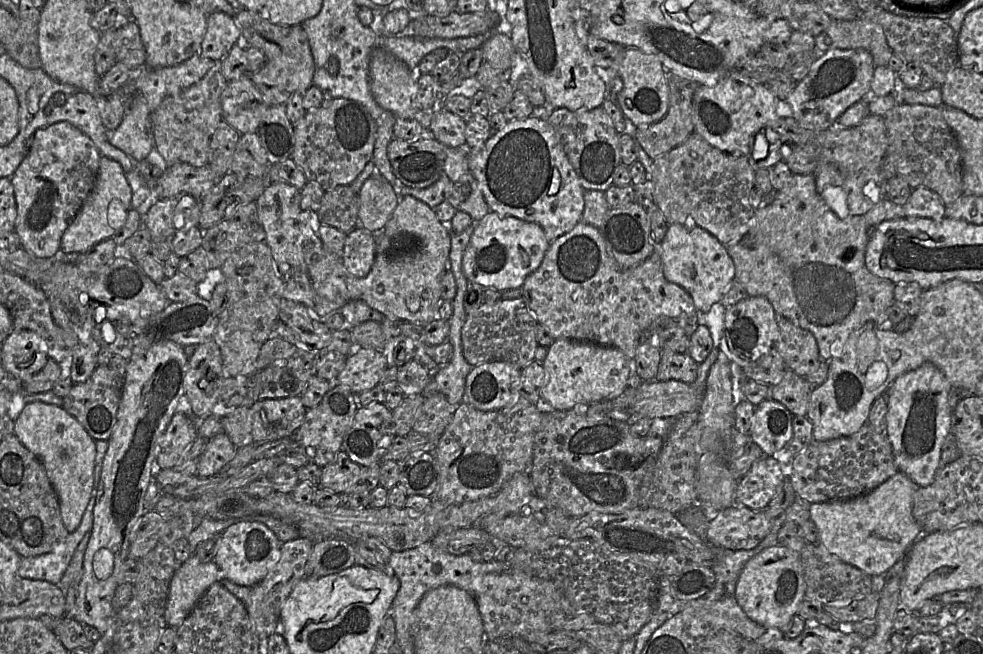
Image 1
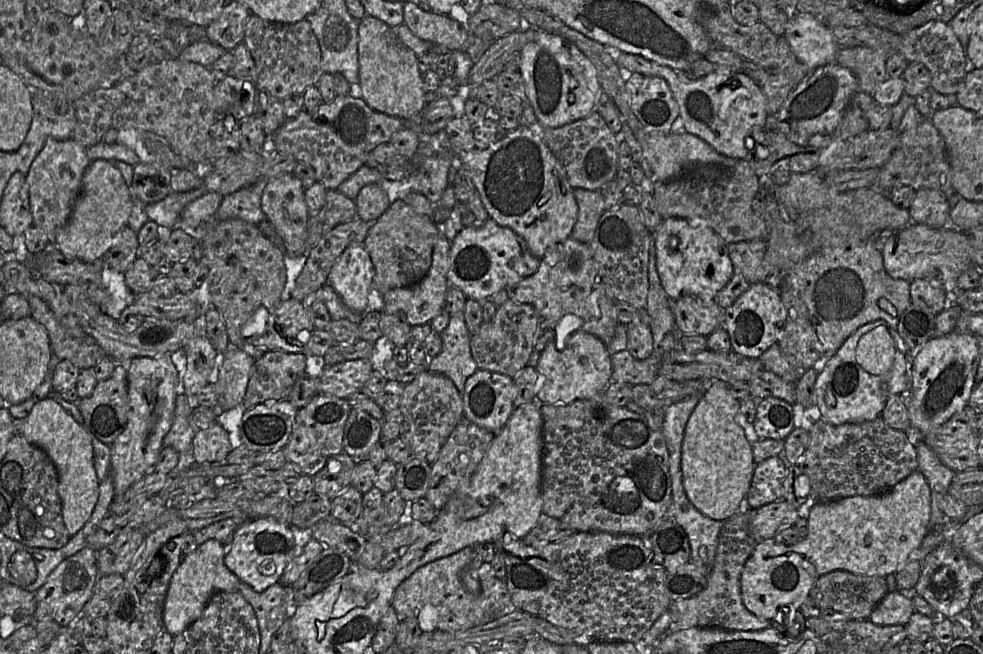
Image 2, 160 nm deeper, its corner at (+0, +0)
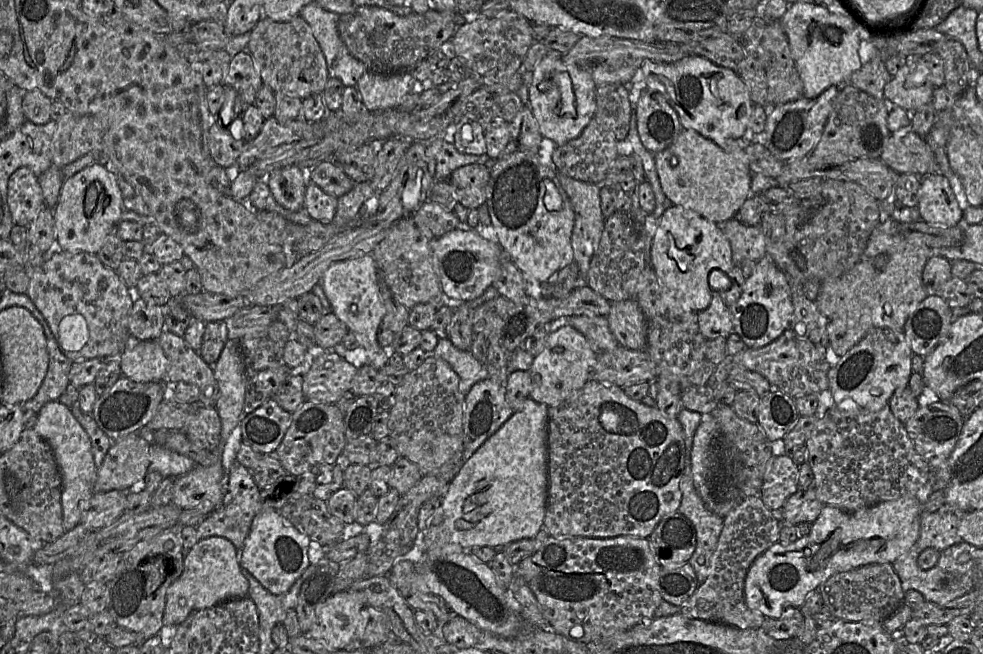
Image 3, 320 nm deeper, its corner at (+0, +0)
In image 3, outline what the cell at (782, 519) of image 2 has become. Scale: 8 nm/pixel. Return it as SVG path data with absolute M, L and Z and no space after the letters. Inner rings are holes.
M813 488L797 490L784 503L779 511L779 520L783 524L797 525L801 522L813 523L824 504L816 498Z

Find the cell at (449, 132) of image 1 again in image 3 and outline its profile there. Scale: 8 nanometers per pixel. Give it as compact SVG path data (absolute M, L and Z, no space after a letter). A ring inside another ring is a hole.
M458 120L453 126L451 137L452 143L461 153L470 155L486 154L484 130L476 120Z

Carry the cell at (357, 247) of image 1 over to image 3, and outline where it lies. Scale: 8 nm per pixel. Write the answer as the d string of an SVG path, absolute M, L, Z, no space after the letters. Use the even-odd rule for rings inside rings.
M363 254L331 265L320 281L331 305L332 312L353 333L367 354L368 363L377 370L388 364L390 349L382 348L377 340L377 332L385 315L385 307L378 288L378 271L371 254Z

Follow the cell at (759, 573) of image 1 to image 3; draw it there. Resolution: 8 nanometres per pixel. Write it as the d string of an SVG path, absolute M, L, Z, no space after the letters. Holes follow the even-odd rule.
M916 497L883 501L852 512L824 505L809 534L790 544L777 542L752 562L744 581L746 606L766 618L779 619L787 610L800 609L810 593L839 572L871 563L892 564L918 539L921 513Z

